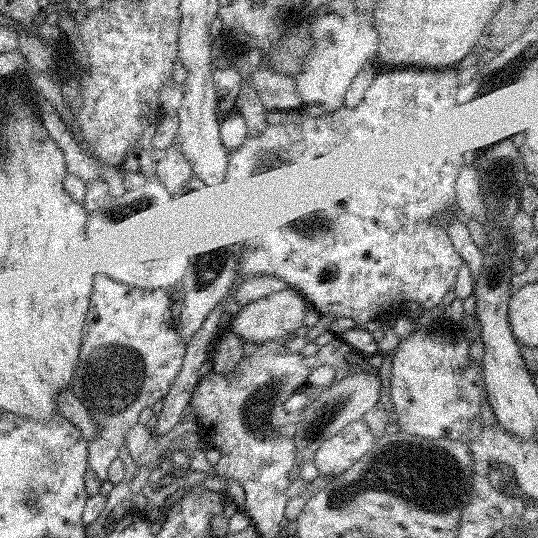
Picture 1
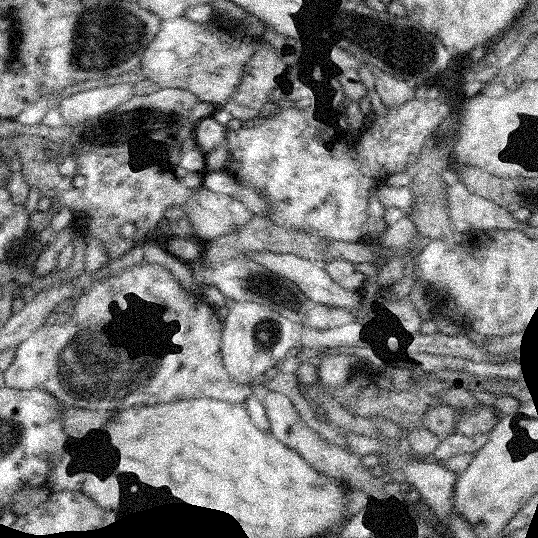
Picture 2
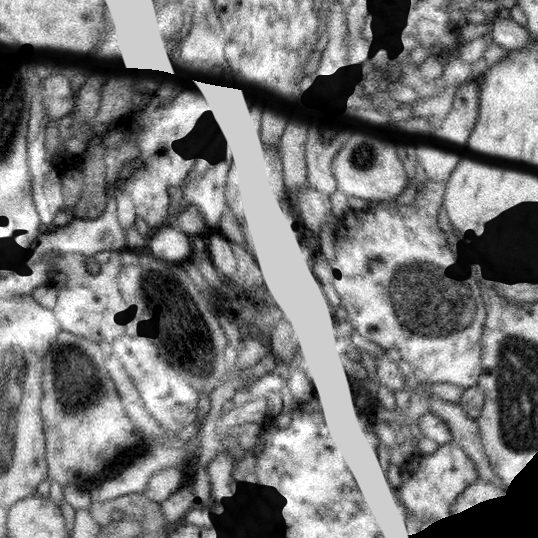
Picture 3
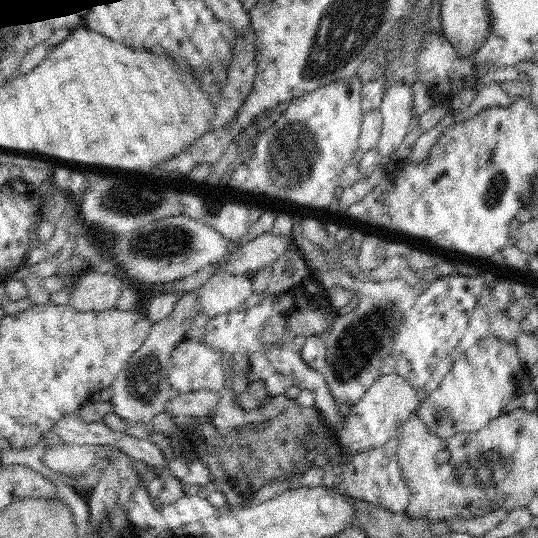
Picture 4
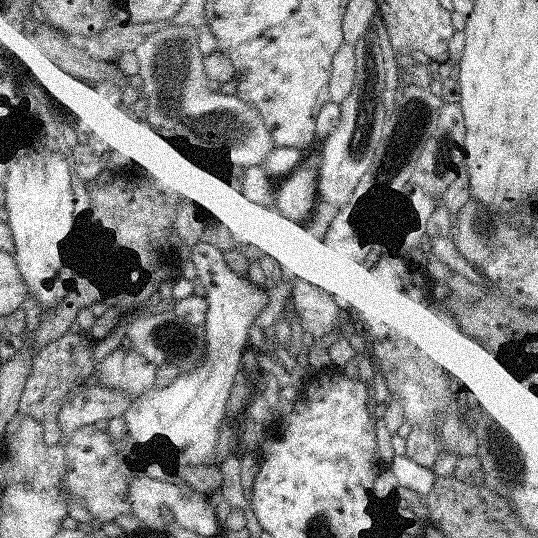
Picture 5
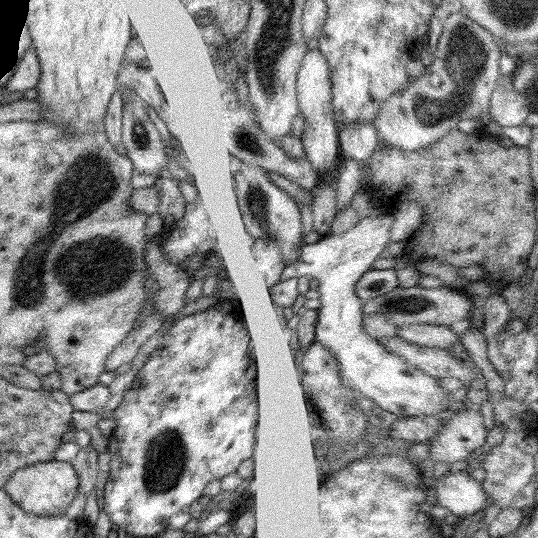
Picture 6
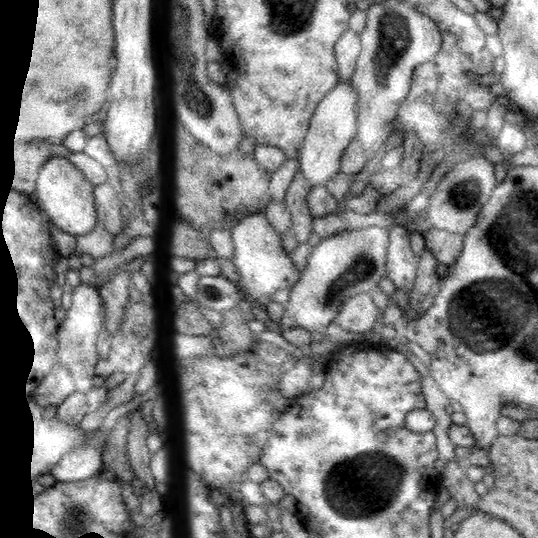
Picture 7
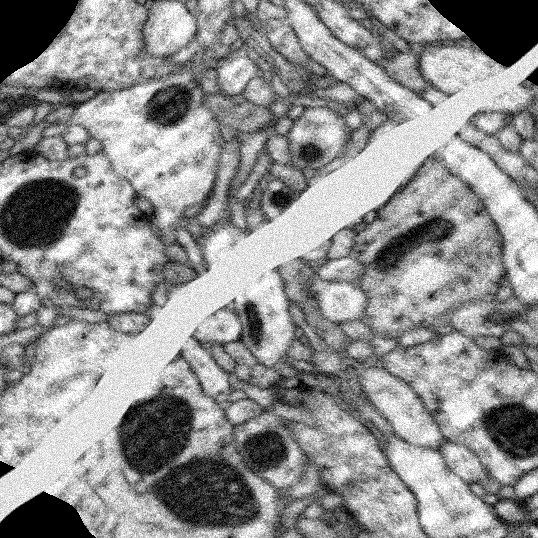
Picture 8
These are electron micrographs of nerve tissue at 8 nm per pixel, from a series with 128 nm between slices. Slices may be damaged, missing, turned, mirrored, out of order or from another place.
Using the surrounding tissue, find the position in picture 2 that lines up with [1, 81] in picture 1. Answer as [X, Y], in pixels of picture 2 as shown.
[322, 523]

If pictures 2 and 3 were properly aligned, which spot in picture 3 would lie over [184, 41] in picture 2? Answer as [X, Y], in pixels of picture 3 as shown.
[71, 309]

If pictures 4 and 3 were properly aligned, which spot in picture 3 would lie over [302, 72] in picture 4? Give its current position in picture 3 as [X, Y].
[509, 323]

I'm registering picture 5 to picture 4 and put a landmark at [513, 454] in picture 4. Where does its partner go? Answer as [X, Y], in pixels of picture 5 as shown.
[28, 512]

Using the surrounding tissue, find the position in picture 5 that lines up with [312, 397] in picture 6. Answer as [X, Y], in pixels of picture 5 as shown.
[227, 461]

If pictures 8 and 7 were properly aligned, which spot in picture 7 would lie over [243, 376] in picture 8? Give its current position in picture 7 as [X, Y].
[399, 267]

